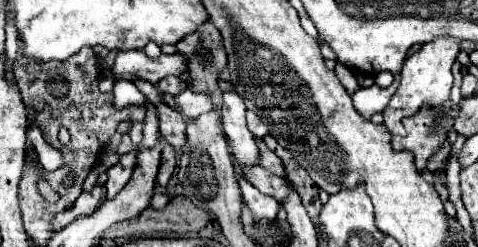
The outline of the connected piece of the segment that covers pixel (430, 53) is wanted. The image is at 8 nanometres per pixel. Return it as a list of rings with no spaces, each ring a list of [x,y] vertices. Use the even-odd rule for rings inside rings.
[[[438,36],[432,42],[426,42],[418,52],[414,52],[410,58],[406,58],[402,68],[402,80],[392,96],[390,104],[386,106],[384,114],[384,126],[390,130],[390,134],[404,136],[406,130],[402,126],[404,116],[412,116],[422,106],[440,106],[448,100],[450,88],[452,88],[452,64],[460,54],[460,38],[454,36]]]

